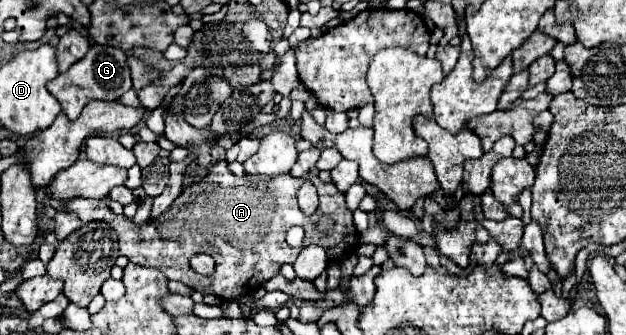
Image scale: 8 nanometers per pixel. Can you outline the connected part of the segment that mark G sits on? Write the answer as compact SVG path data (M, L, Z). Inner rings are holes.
M93 44L85 58L75 62L69 70L61 72L47 84L47 90L59 100L63 112L75 120L89 100L117 100L131 88L131 74L127 68L127 56L119 48Z

